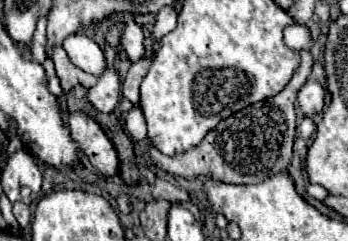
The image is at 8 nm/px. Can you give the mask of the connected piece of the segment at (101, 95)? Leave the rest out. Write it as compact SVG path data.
M106 67L98 83L88 91L88 101L102 113L112 113L122 99L122 81L116 69Z

